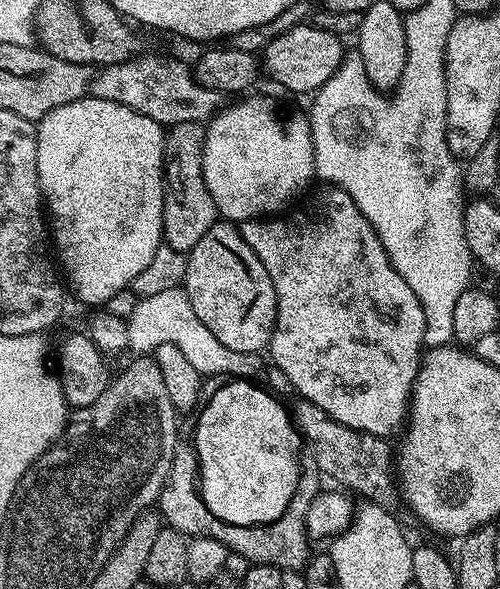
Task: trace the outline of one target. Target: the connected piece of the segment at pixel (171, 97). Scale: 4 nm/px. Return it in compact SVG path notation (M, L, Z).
M149 53L101 68L91 78L89 94L95 99L128 105L136 113L144 113L144 117L152 117L152 121L163 125L180 121L205 124L220 110L218 92L204 89L204 85L196 82L194 72L187 64L185 67L178 59L161 59Z

